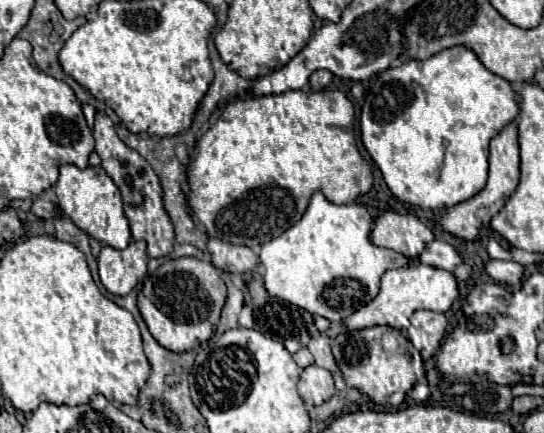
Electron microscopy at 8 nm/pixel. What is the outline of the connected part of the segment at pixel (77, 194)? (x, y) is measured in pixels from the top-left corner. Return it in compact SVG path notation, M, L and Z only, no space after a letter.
M62 165L60 177L54 189L58 195L58 207L62 209L62 213L70 217L72 223L82 231L86 231L90 237L114 249L124 249L130 243L130 227L122 209L120 189L102 167L78 169L76 165Z

